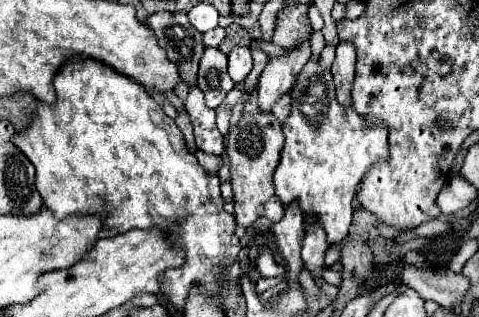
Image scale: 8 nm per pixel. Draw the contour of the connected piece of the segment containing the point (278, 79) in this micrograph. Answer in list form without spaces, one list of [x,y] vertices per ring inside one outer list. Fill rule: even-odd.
[[[311,37],[301,43],[301,47],[293,47],[293,51],[285,51],[285,55],[271,57],[259,77],[259,109],[271,111],[271,105],[287,93],[301,67],[311,57]]]

